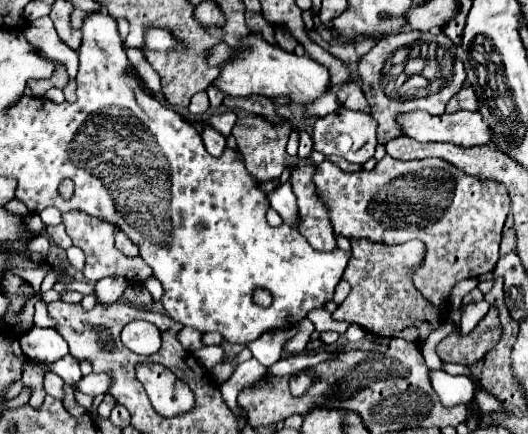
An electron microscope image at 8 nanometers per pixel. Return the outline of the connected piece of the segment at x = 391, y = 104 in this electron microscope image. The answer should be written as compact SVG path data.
M387 37L387 39L381 39L377 41L377 45L359 59L359 85L371 105L371 113L373 117L377 119L379 127L377 127L377 141L379 145L385 145L389 143L391 139L395 137L401 137L403 135L403 129L399 125L399 115L403 113L409 113L409 111L417 111L417 109L423 109L431 115L441 115L445 111L445 105L447 101L455 95L455 93L445 93L445 91L439 91L439 93L427 93L425 97L403 97L397 87L395 87L395 79L397 75L401 73L403 67L399 65L393 65L393 53L395 53L395 37Z

